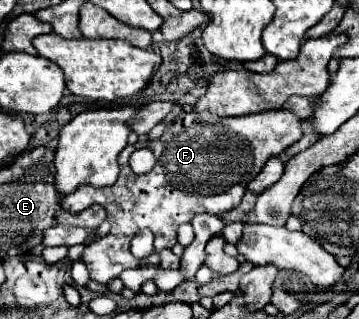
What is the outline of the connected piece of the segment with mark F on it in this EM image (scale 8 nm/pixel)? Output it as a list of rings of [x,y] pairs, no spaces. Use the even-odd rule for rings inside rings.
[[[285,109],[279,111],[263,111],[257,115],[243,115],[243,117],[217,117],[209,111],[201,111],[201,115],[195,113],[181,113],[161,135],[161,139],[157,141],[145,141],[143,147],[149,147],[157,159],[153,171],[145,173],[145,175],[133,175],[131,167],[129,167],[129,157],[135,151],[133,145],[127,145],[125,151],[119,155],[119,179],[113,187],[101,187],[101,189],[93,189],[93,187],[79,187],[73,195],[67,195],[61,205],[65,211],[71,213],[79,213],[91,205],[101,205],[105,207],[107,215],[109,215],[109,223],[111,223],[111,233],[103,239],[91,241],[85,245],[83,251],[83,263],[89,269],[89,277],[97,283],[107,283],[109,279],[115,279],[121,275],[121,271],[125,269],[137,269],[137,267],[145,267],[145,265],[157,265],[159,263],[159,251],[161,249],[171,249],[177,243],[177,227],[181,223],[189,223],[193,219],[193,215],[197,213],[205,213],[205,199],[211,195],[225,195],[225,211],[233,209],[241,203],[243,193],[247,189],[247,183],[257,175],[257,171],[261,171],[265,167],[265,163],[275,157],[281,155],[289,145],[293,145],[295,141],[299,141],[303,135],[301,131],[301,121]],[[141,229],[151,229],[151,233],[155,235],[155,253],[145,257],[145,259],[135,259],[129,251],[129,243],[133,239],[133,235]]]

